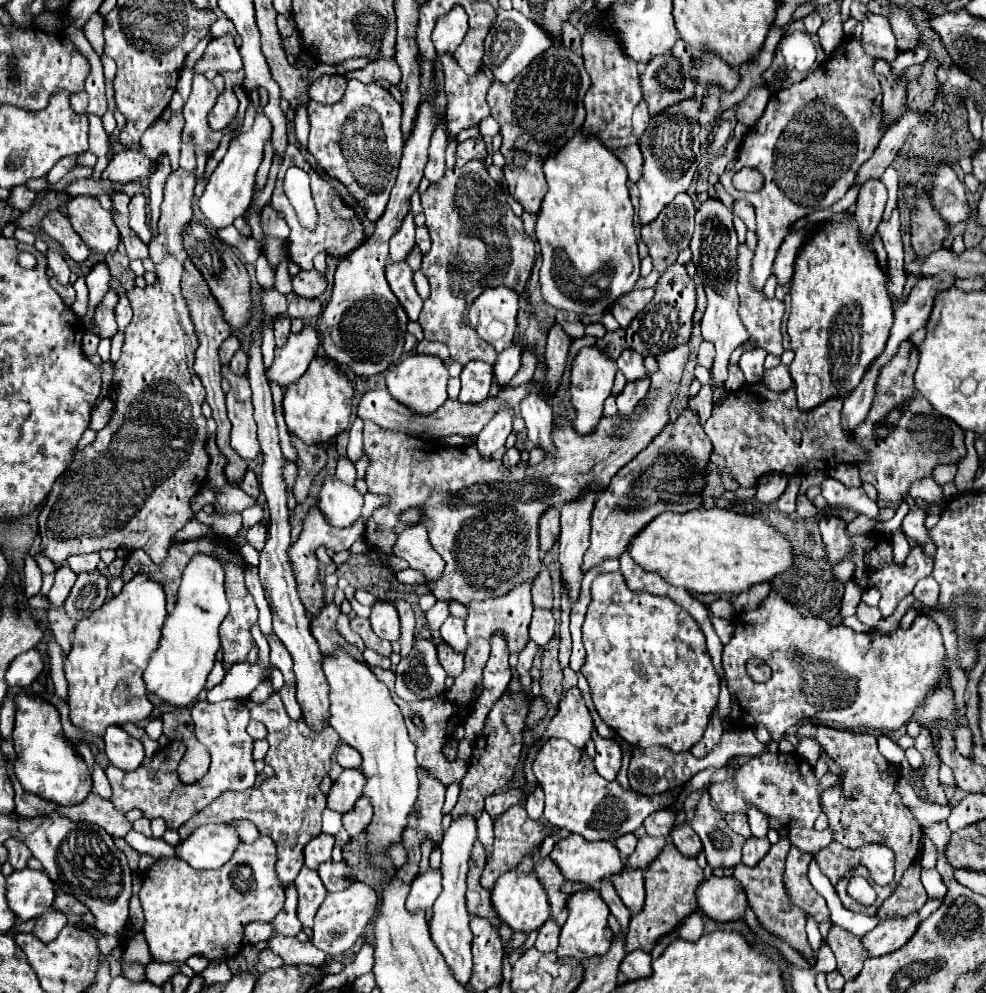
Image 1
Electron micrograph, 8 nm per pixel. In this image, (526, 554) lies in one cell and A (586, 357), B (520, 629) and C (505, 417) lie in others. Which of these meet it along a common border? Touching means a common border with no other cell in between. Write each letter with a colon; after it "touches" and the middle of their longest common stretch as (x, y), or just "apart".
A: touches (588, 433)
B: touches (500, 595)
C: touches (481, 454)

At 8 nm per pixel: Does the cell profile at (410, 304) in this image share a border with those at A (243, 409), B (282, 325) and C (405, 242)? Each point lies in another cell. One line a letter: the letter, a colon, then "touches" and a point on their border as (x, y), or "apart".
A: apart
B: apart
C: touches (396, 262)

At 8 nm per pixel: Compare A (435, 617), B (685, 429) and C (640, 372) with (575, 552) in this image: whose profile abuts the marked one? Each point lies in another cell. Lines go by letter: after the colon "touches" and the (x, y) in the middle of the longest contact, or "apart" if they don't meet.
A: apart
B: touches (589, 534)
C: apart

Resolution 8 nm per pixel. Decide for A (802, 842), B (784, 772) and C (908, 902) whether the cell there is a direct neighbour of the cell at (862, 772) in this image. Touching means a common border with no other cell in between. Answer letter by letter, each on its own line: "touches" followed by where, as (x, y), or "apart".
A: touches (832, 832)
B: touches (826, 790)
C: touches (894, 889)

